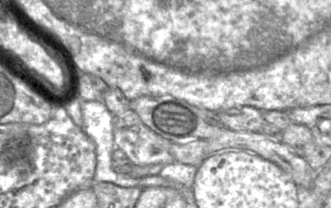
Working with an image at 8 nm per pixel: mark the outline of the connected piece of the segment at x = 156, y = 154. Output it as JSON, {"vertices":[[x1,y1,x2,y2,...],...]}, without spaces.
{"vertices":[[128,110,119,116,115,116,113,136,115,147,121,149,134,165,165,165,175,162,170,152,172,142,148,128,133,110]]}

